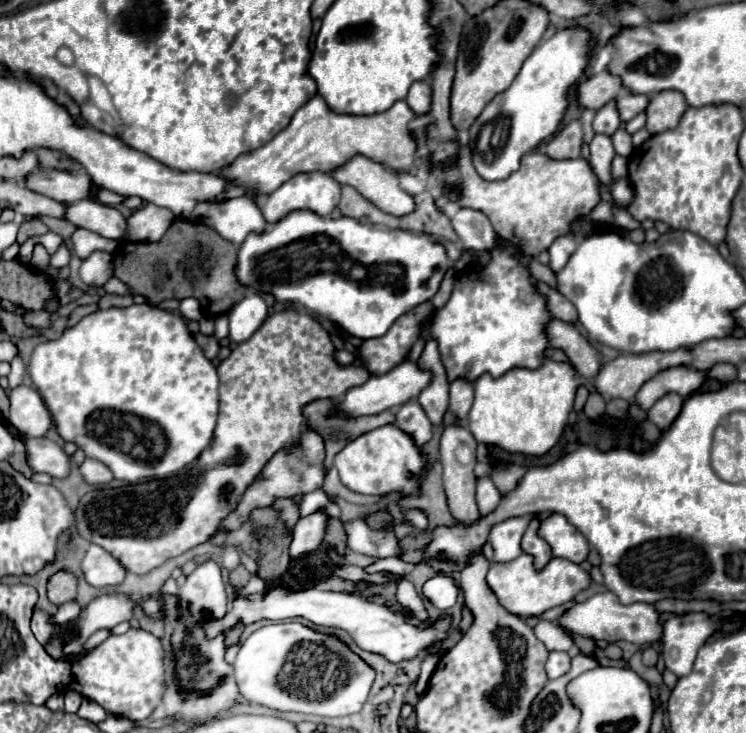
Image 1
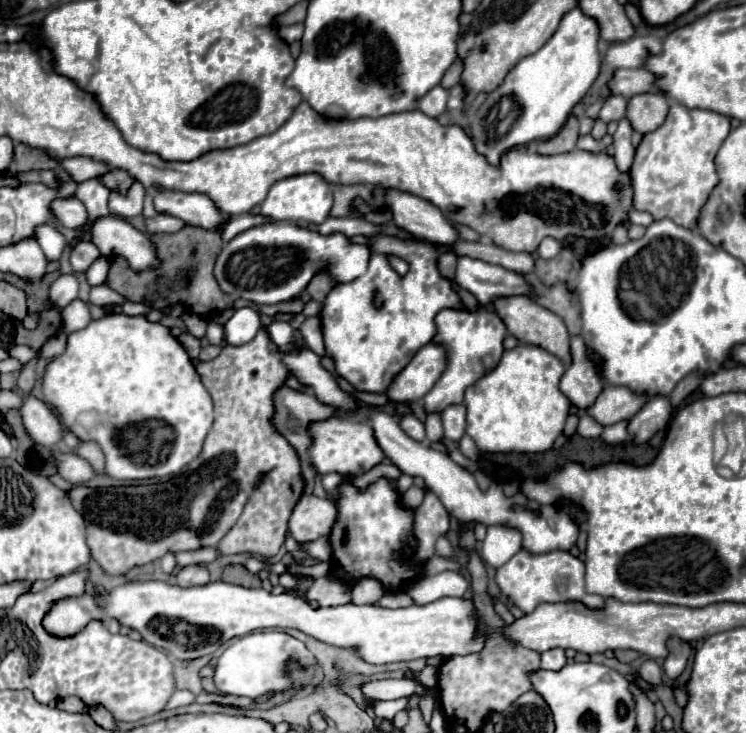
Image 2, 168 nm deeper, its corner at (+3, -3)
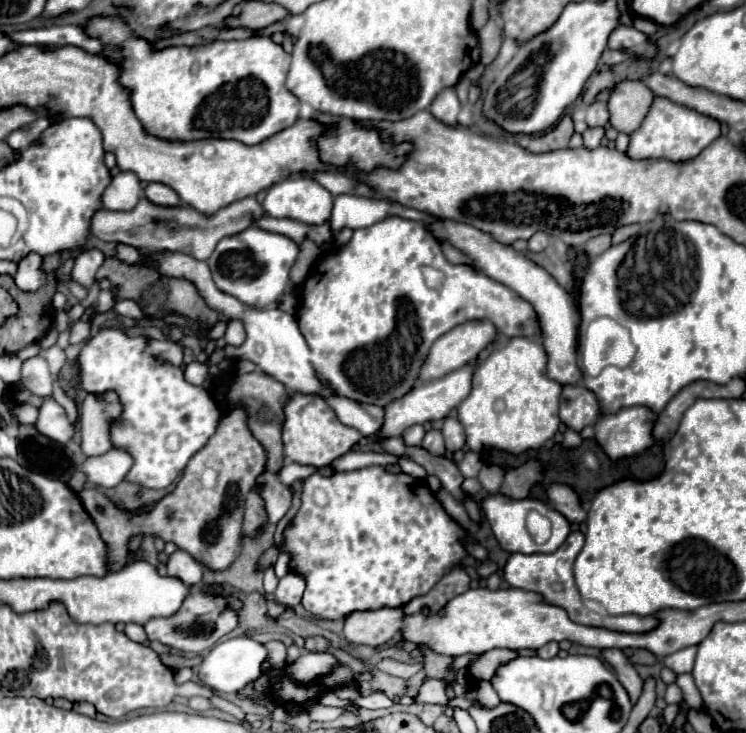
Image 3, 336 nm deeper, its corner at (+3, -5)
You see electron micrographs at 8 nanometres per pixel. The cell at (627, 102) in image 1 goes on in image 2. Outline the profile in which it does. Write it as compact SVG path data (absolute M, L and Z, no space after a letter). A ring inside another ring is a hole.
M608 97L602 111L600 111L600 119L610 123L610 121L620 121L624 117L624 107L628 105L628 99L626 97Z

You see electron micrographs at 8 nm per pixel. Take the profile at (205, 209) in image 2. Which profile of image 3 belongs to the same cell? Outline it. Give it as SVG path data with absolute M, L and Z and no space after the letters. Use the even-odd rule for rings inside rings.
M148 183L146 189L144 189L144 193L156 205L170 205L170 207L172 205L180 205L180 199L178 199L176 191L170 189L164 183Z

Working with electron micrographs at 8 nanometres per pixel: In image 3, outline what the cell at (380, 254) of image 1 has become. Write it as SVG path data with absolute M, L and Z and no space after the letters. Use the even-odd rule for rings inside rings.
M248 227L246 231L226 237L216 245L214 253L208 257L208 267L216 287L228 295L234 295L250 307L268 307L286 289L288 273L298 257L298 245L284 235L264 231L260 227Z

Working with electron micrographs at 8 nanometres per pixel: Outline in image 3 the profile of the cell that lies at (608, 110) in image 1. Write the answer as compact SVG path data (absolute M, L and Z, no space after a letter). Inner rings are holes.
M602 127L586 129L586 131L582 133L582 137L584 137L584 147L586 147L586 149L596 149L596 147L600 145L602 137L604 137L604 129L602 129Z

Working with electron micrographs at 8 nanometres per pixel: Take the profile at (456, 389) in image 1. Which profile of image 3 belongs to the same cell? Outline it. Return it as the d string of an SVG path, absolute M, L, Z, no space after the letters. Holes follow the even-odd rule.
M446 417L446 419L444 419L442 435L444 435L444 441L446 441L446 449L448 449L450 453L460 451L460 449L464 447L464 443L466 443L464 429L462 429L460 421L454 419L454 417Z

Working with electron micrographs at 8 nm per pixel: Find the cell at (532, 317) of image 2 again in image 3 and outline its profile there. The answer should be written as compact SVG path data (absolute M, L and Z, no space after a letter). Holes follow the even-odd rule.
M392 215L392 217L386 217L386 219L382 219L382 221L378 221L378 223L374 223L374 225L370 225L370 227L364 227L364 229L356 229L356 231L354 231L354 235L352 235L352 239L350 239L350 241L348 241L348 243L346 243L346 245L344 245L344 247L340 247L340 249L338 249L338 251L334 251L334 253L324 253L324 255L320 255L320 257L318 257L318 259L316 259L316 263L314 263L314 267L312 267L312 271L310 271L310 275L308 275L308 277L306 277L306 281L304 281L304 285L302 285L302 291L300 291L300 307L298 307L298 311L296 311L296 321L298 321L298 325L300 325L300 331L302 331L302 335L304 335L304 339L306 339L306 343L308 343L308 347L310 347L310 351L312 351L312 357L310 357L310 363L312 363L312 367L314 367L314 371L316 371L316 375L318 375L318 377L320 377L320 379L322 379L322 381L326 381L326 383L328 383L328 387L330 387L330 389L332 389L332 393L334 393L334 395L340 395L340 397L348 397L348 399L354 399L354 401L360 401L360 403L368 403L368 405L378 405L378 407L386 407L386 405L388 405L388 403L392 403L392 401L396 401L396 399L400 399L400 397L404 397L404 395L406 395L406 393L408 393L408 391L410 391L410 389L412 389L412 387L414 387L414 385L416 385L416 381L418 381L418 371L420 371L420 367L422 367L422 365L424 365L424 361L426 361L426 355L428 355L428 351L430 351L430 347L432 347L432 343L434 343L434 341L436 341L436 339L438 339L438 337L440 337L440 335L444 335L444 333L448 333L448 331L450 331L450 329L454 329L454 327L456 327L456 325L460 325L460 323L464 323L464 321L470 321L470 319L490 319L490 321L492 321L492 323L494 323L494 325L496 325L496 327L498 327L498 331L500 331L500 333L502 333L502 335L506 335L506 337L530 337L530 335L534 335L534 337L540 337L540 329L538 329L538 321L536 321L536 315L534 315L534 313L532 313L532 305L528 305L528 303L526 303L526 301L524 301L524 299L520 299L520 297L516 297L516 293L512 293L512 291L510 291L510 289L508 289L508 287L506 287L506 285L502 285L502 283L498 283L498 281L494 281L494 279L490 279L490 277L488 277L488 275L484 275L484 273L482 273L482 271L478 271L478 269L474 269L474 267L472 267L472 265L454 265L454 263L450 263L450 261L446 261L446 257L444 257L444 253L442 253L442 249L440 249L440 243L438 243L438 241L436 241L436 239L434 239L434 235L432 235L432 233L428 233L428 231L426 231L426 227L422 227L422 223L418 223L418 221L410 221L410 219L402 219L402 217L396 217L396 215ZM422 265L434 265L434 267L436 267L436 269L440 269L440 271L444 271L444 285L442 285L442 280L443 280L443 273L442 273L442 272L440 272L440 271L439 271L439 270L436 270L436 269L435 269L435 268L433 268L433 267L430 267L430 266L423 266L423 267L422 267ZM420 267L422 267L422 271L420 271ZM422 272L423 272L423 275L424 275L424 277L422 277ZM424 278L425 278L425 282L426 282L426 283L424 283ZM426 285L427 285L427 286L428 286L428 287L429 287L429 288L437 288L437 289L428 289L428 287L426 287ZM441 285L442 285L442 289L438 289L438 288L440 288L440 287L441 287Z

